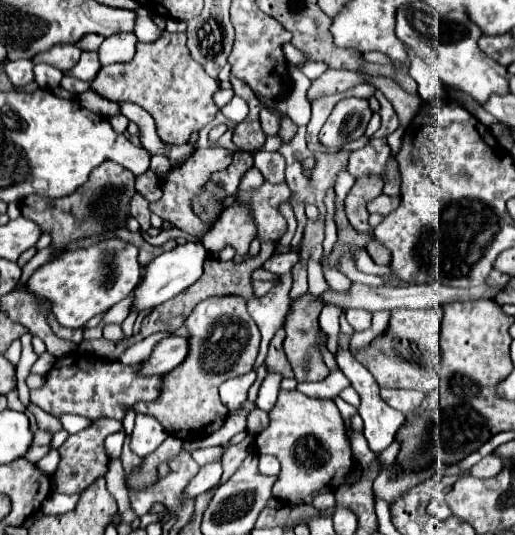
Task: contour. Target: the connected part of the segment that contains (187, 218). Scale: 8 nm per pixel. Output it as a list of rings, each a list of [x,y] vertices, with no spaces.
[[[209,147],[209,149],[197,149],[193,153],[193,157],[177,167],[177,169],[171,169],[169,177],[165,177],[165,181],[161,183],[161,189],[163,189],[163,197],[155,203],[151,203],[151,211],[155,215],[159,215],[161,219],[167,219],[171,221],[177,229],[189,233],[191,237],[195,237],[199,243],[203,241],[203,237],[209,233],[211,225],[205,223],[195,211],[193,211],[193,197],[197,197],[201,191],[203,191],[203,185],[211,179],[213,173],[217,171],[223,171],[227,169],[227,165],[231,163],[233,159],[233,151],[227,151],[223,147]]]

